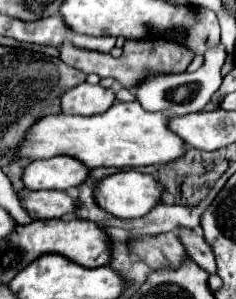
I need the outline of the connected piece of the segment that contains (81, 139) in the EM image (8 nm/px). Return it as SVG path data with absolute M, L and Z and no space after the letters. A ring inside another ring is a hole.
M114 102L110 110L96 116L44 116L26 132L22 148L18 148L18 160L40 160L52 156L72 156L88 168L114 166L114 168L138 168L138 166L162 166L180 158L184 142L166 128L168 116L162 112L146 112L138 102Z

